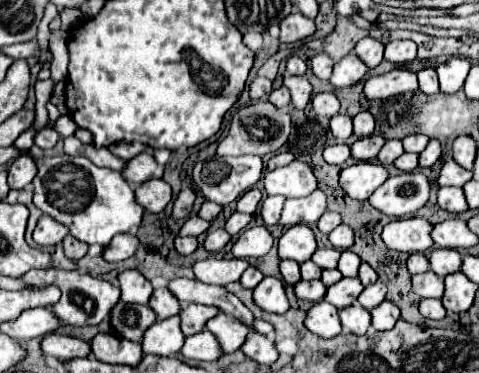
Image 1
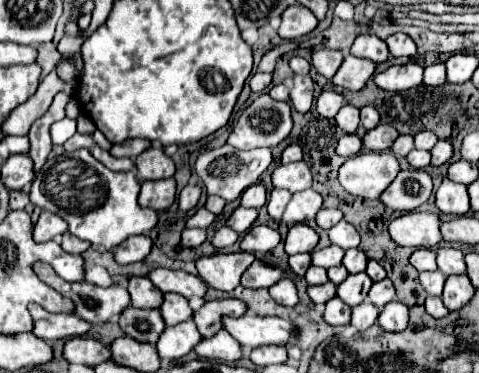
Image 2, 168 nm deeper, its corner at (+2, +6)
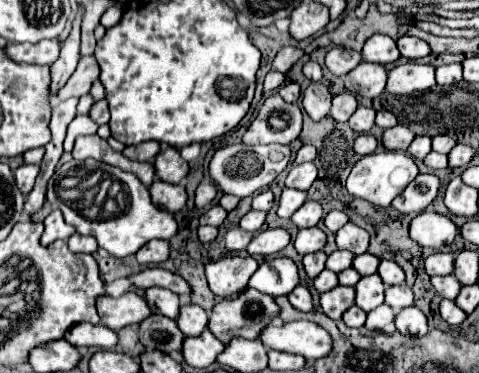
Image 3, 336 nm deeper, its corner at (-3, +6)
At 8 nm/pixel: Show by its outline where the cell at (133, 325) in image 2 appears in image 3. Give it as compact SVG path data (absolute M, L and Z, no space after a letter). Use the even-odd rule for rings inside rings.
M152 314L150 318L146 318L138 326L138 332L140 332L140 342L148 352L154 352L154 350L166 352L166 354L180 352L182 342L186 338L174 320L160 314Z

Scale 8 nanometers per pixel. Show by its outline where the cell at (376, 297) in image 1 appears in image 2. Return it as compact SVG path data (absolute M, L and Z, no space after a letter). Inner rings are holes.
M383 278L381 282L373 282L371 292L367 294L367 300L373 302L379 310L381 310L387 302L395 300L395 288L393 288L391 280L389 280L389 278Z

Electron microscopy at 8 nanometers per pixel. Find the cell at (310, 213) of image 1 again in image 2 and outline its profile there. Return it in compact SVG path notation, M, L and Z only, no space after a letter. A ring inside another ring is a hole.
M313 188L297 192L291 196L285 212L283 212L283 222L285 224L297 224L297 222L307 222L313 220L315 214L321 210L321 194L315 192Z

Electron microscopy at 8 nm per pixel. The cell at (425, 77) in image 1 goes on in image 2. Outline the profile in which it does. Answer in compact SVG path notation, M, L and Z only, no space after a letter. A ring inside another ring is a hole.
M431 64L425 68L425 84L441 86L445 82L445 64Z

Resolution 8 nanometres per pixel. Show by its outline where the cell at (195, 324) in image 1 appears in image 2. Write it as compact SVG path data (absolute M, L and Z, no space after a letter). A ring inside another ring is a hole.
M237 298L227 300L209 300L199 310L193 312L193 322L201 336L213 336L221 328L221 316L241 316L245 312L245 304Z

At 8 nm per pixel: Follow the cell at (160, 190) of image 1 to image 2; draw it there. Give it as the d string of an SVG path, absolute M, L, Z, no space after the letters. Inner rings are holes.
M167 178L167 180L145 180L141 184L141 192L139 192L139 204L147 206L151 210L165 210L173 204L175 200L175 180Z

